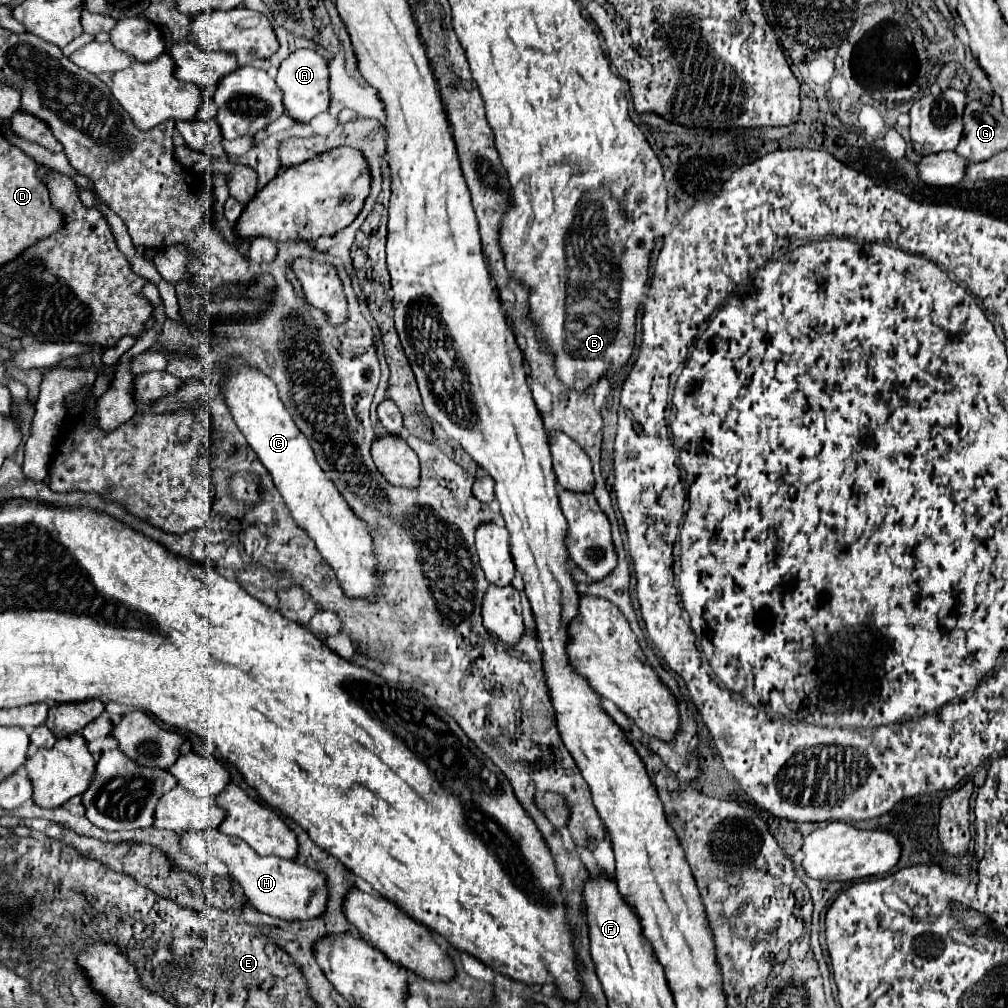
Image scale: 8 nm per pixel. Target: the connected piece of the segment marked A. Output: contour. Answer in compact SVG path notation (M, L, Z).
M300 48L300 50L292 52L282 62L282 66L278 68L276 84L284 92L284 104L286 104L288 114L292 114L300 124L306 124L316 114L328 110L328 102L330 102L330 94L328 94L328 62L318 52L308 50L308 48Z

